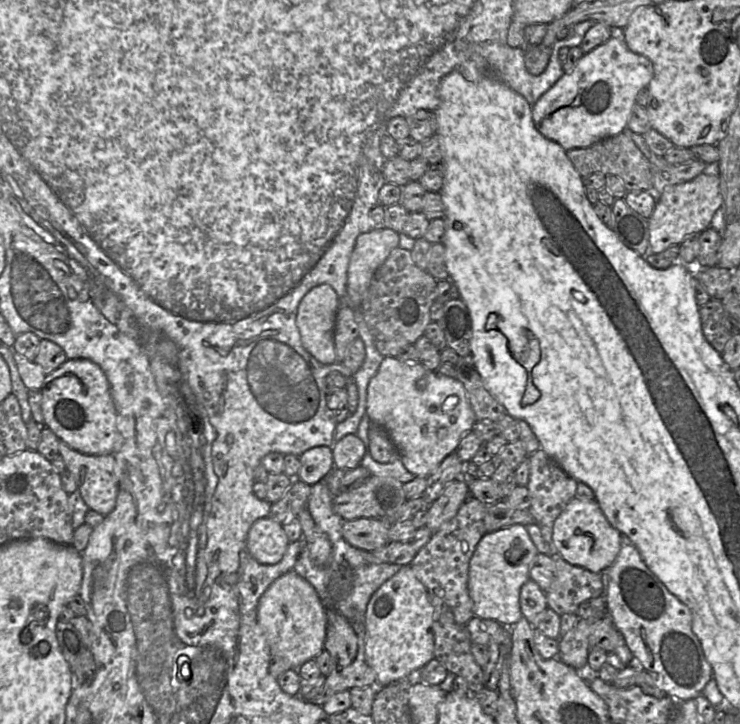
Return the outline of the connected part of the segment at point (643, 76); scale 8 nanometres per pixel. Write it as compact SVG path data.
M612 27L611 37L584 54L575 68L564 73L558 82L532 105L536 129L566 151L589 147L612 137L628 127L638 92L648 86L654 75L652 62L631 51L624 40L624 29Z

